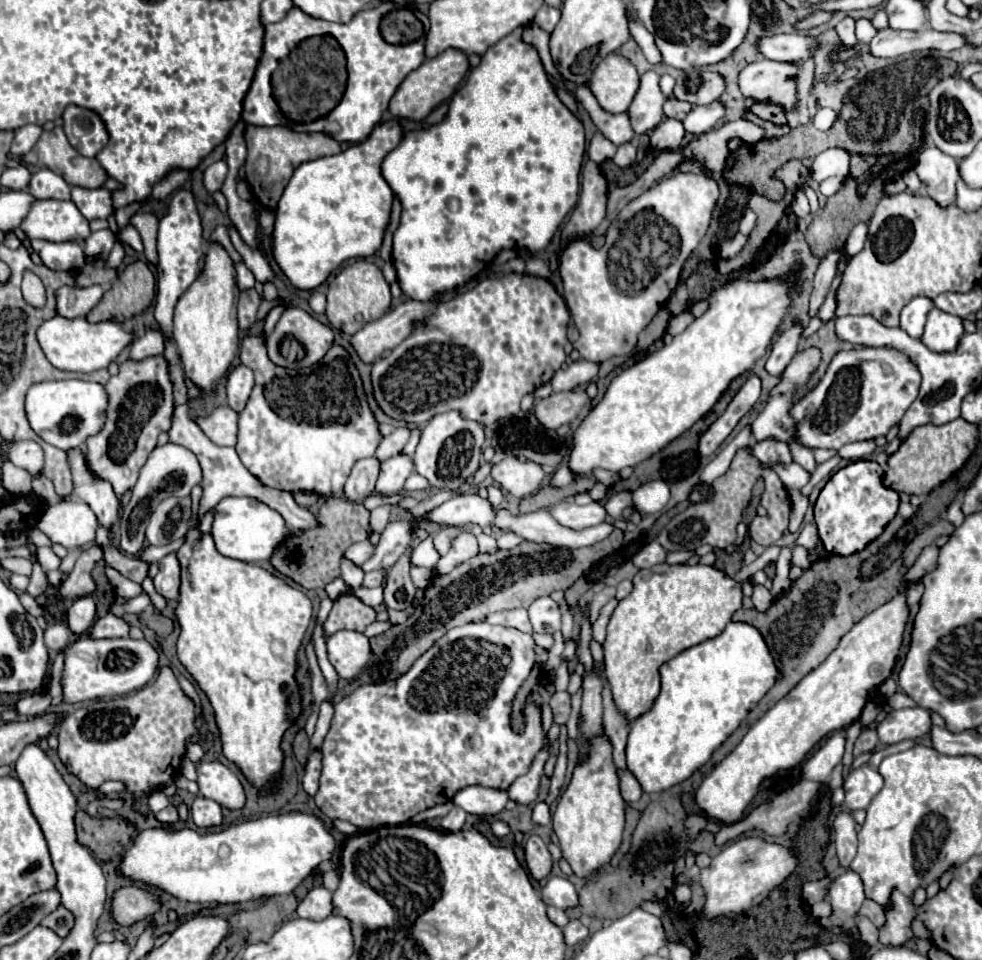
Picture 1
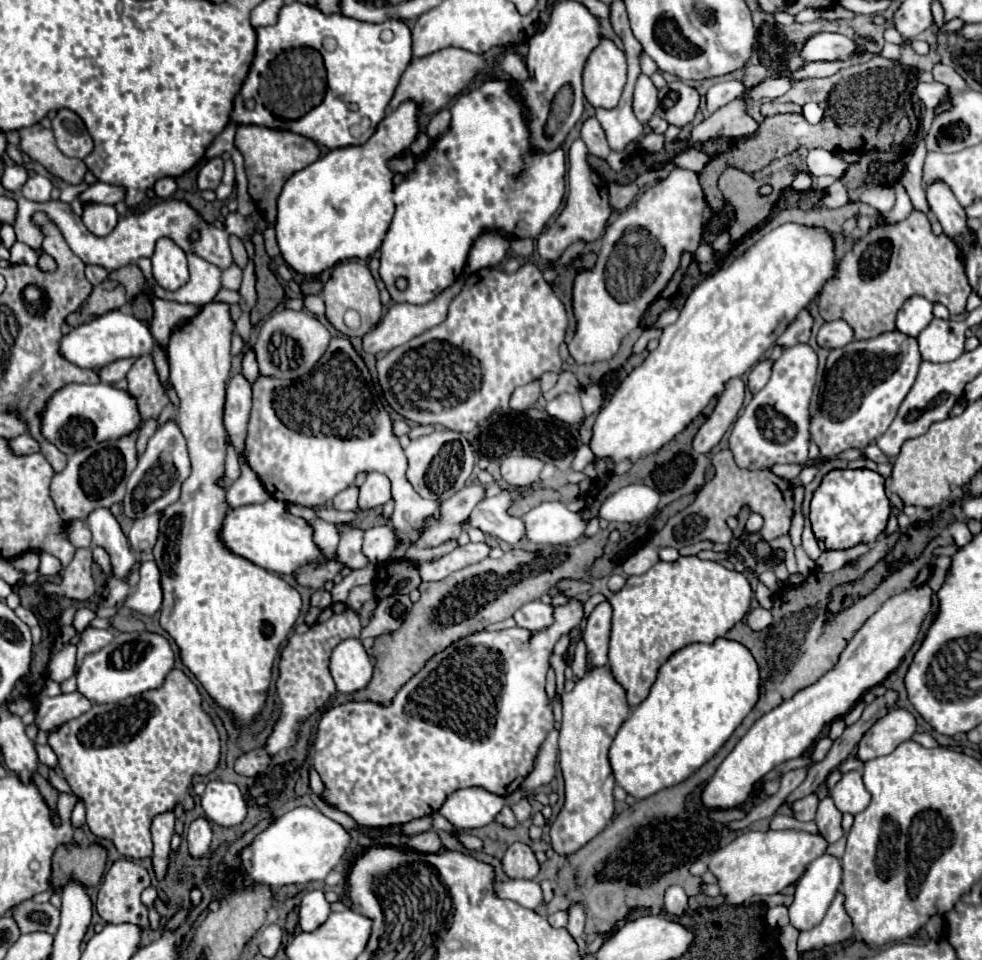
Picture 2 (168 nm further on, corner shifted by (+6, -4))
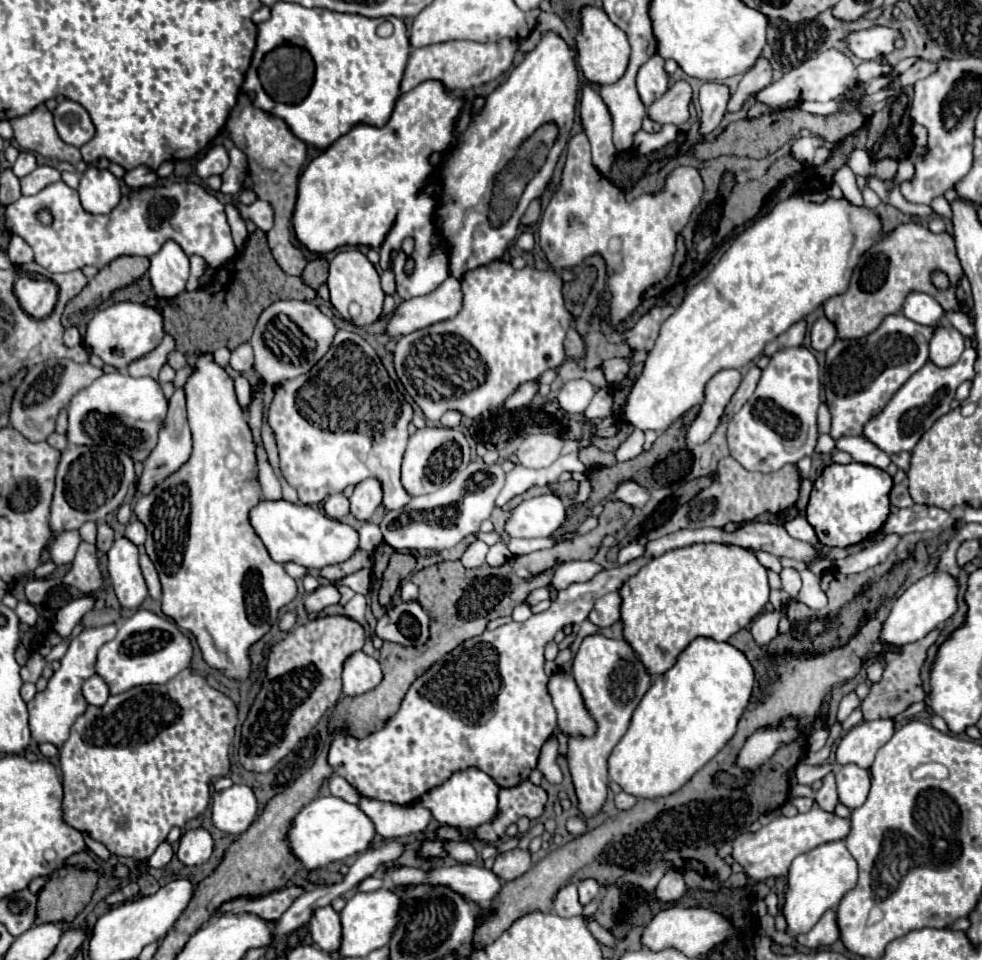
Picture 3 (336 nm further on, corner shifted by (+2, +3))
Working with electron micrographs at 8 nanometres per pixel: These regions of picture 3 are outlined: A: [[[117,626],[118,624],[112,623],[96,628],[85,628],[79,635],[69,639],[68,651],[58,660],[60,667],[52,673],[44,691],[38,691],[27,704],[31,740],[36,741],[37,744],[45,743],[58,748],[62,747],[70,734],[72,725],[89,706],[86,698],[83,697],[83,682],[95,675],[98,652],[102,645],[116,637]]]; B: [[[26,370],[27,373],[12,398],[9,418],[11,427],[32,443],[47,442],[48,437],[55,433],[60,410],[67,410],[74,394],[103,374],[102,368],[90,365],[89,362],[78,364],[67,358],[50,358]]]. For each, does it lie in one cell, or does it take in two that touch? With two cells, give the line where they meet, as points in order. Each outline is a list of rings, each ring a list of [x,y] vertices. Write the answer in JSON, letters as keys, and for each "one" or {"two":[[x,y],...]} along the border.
{"A":"one","B":"one"}

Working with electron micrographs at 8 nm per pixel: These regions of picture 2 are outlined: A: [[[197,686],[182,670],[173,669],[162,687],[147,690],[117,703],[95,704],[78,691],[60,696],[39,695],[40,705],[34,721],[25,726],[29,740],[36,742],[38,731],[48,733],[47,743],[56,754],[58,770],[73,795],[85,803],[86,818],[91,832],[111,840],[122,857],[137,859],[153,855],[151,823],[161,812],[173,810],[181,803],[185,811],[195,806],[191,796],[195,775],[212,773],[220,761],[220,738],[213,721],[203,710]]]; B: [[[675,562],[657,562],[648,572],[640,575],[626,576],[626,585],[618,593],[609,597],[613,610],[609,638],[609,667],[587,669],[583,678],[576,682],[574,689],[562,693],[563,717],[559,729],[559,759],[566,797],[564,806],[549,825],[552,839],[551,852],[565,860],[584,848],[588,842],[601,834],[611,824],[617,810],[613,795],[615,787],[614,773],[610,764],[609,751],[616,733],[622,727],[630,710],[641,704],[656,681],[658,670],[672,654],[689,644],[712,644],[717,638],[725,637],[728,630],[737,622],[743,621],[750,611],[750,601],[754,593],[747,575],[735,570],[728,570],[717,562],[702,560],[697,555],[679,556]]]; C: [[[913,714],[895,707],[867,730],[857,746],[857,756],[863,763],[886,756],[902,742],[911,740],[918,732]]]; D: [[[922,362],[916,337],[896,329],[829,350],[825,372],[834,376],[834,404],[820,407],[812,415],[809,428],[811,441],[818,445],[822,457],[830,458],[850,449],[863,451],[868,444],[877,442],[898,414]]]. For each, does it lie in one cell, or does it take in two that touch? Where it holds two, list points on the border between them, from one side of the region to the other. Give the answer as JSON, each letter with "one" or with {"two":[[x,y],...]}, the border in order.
{"A":{"two":[[93,703],[85,712],[68,719],[48,733]]},"B":{"two":[[609,667],[611,676],[623,689],[625,701],[630,709]]},"C":"one","D":"one"}

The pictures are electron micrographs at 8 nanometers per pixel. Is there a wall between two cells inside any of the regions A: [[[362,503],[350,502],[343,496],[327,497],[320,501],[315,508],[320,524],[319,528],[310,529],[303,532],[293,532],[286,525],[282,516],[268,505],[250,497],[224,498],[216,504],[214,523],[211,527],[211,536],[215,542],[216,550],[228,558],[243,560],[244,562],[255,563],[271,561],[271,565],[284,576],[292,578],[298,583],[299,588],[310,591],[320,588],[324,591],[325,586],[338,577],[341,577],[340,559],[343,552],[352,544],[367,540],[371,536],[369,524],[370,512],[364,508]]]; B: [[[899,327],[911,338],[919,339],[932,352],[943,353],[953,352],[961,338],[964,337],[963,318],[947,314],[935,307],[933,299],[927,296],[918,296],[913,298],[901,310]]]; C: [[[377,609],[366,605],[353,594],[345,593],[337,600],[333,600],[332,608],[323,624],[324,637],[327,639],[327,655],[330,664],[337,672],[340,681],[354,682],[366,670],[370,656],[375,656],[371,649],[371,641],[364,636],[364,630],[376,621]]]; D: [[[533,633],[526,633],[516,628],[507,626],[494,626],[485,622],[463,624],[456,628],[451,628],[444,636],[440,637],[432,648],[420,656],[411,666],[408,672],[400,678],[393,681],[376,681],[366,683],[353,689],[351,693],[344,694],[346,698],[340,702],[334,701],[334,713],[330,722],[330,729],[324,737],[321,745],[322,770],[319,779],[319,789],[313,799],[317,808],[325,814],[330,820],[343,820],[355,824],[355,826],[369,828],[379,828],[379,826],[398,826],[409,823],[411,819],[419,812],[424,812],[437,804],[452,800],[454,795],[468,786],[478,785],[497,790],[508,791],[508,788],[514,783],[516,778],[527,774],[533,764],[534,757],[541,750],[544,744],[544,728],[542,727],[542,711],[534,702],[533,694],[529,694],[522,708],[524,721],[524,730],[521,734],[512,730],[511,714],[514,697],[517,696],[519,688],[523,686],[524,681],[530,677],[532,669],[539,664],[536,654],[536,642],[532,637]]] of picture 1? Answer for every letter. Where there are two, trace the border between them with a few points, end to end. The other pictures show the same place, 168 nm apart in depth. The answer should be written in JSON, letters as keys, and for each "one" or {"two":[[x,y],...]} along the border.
{"A":{"two":[[294,532],[273,552],[271,560]]},"B":{"two":[[934,306],[926,316],[919,339]]},"C":{"two":[[363,633],[350,629],[339,629],[327,639]]},"D":"one"}

